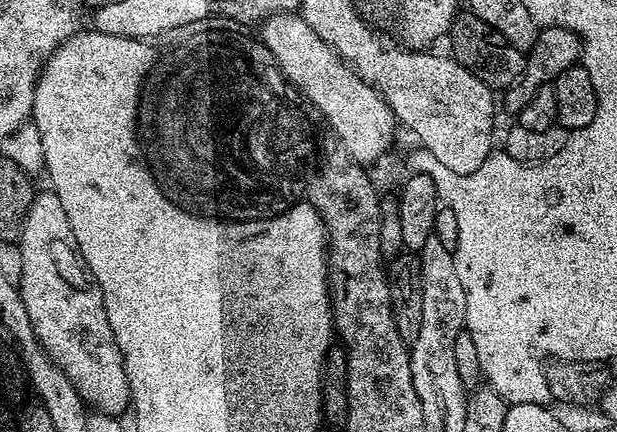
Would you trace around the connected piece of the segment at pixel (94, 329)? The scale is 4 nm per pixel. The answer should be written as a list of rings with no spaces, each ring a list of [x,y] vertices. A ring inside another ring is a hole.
[[[54,192],[36,193],[31,199],[31,206],[23,218],[23,228],[17,239],[19,246],[19,278],[17,289],[23,298],[25,308],[29,312],[29,320],[33,324],[39,344],[58,366],[69,376],[69,380],[83,397],[84,403],[91,402],[101,414],[122,415],[123,409],[131,406],[131,389],[125,376],[123,357],[117,348],[117,340],[113,336],[113,328],[109,328],[109,320],[105,316],[103,297],[91,269],[79,251],[77,240],[73,236],[73,228],[69,228],[69,216],[65,216],[65,208],[61,208],[61,200],[57,200]]]

